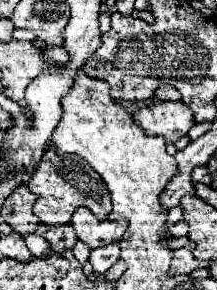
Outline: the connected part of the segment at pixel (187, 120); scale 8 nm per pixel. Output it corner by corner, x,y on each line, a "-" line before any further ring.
151,100
133,112
133,120
149,136
165,136
167,142
177,142
195,126
193,112
183,102

